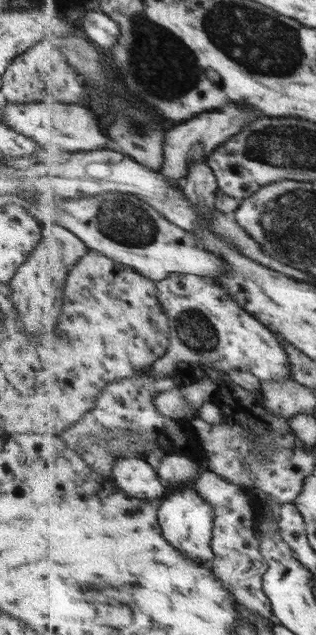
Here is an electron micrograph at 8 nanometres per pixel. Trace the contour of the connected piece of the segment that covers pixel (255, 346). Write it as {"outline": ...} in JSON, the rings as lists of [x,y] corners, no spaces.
{"outline":[[[173,273],[157,282],[158,298],[170,317],[170,344],[167,353],[151,369],[155,377],[172,375],[181,362],[212,367],[224,376],[233,369],[248,371],[259,381],[292,379],[289,354],[271,329],[253,317],[228,290],[207,277]]]}

